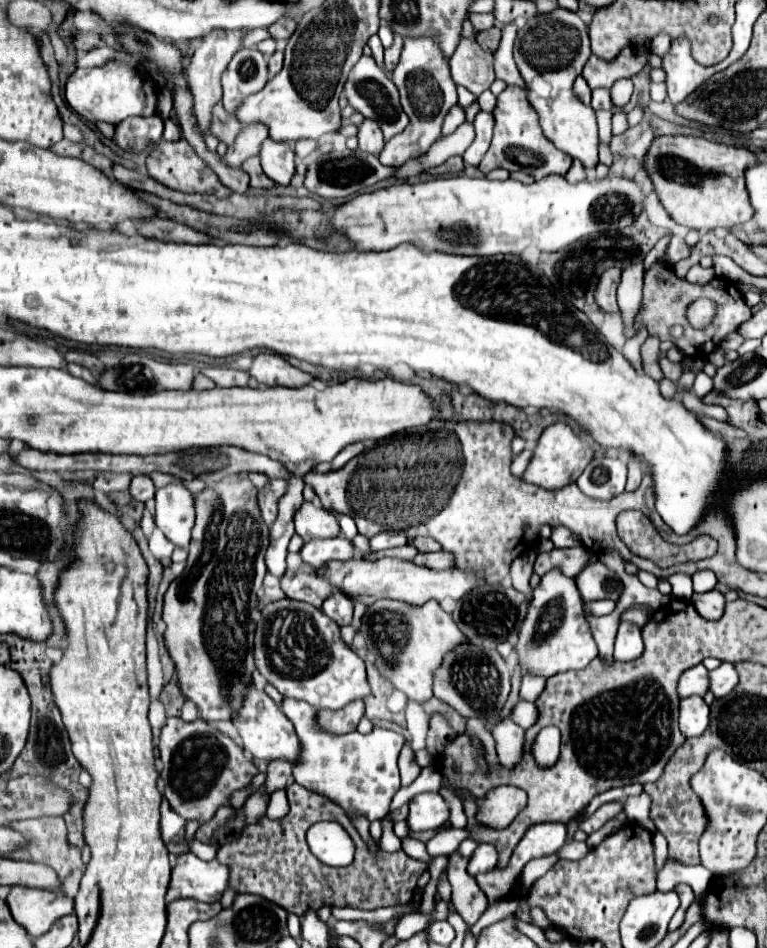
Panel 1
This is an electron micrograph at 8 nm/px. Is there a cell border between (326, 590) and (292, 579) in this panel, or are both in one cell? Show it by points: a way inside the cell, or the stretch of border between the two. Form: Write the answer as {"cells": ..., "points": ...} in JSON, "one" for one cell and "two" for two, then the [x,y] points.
{"cells":"one","points":[[309,579]]}

